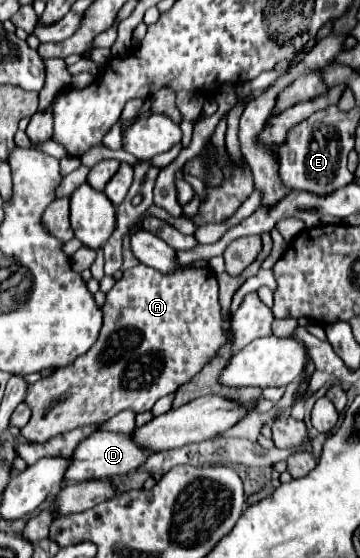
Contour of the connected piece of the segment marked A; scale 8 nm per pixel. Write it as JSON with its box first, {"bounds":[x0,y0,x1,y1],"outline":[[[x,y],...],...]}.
{"bounds":[21,264,225,442],"outline":[[[137,264],[135,268],[125,270],[123,278],[107,292],[101,312],[103,328],[91,350],[73,364],[57,368],[53,374],[29,386],[25,402],[31,408],[31,420],[21,430],[21,436],[27,442],[47,442],[55,434],[65,434],[91,422],[103,424],[127,408],[151,412],[159,398],[175,392],[183,382],[189,382],[225,342],[221,306],[217,302],[217,276],[209,266],[161,274],[151,266]]]}

